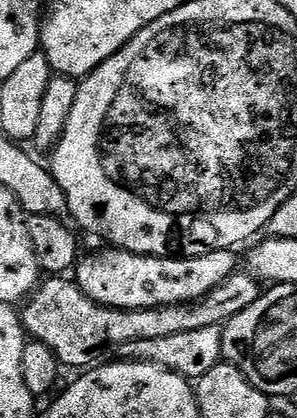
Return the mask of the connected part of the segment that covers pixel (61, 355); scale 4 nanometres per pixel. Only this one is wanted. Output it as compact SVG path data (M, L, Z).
M243 270L236 271L235 275L228 278L221 286L217 286L209 294L205 294L191 304L178 304L177 306L150 308L149 310L121 310L120 308L101 306L82 292L74 279L47 278L27 297L22 305L23 331L31 340L40 340L45 346L49 346L49 350L53 350L60 365L67 367L68 364L71 368L87 370L96 362L102 361L106 357L103 356L106 352L114 353L129 342L147 342L149 338L169 338L169 334L189 334L189 330L201 330L205 326L226 324L234 316L241 314L241 310L253 306L253 302L257 302L257 298L261 295L260 281L254 275L244 272Z

